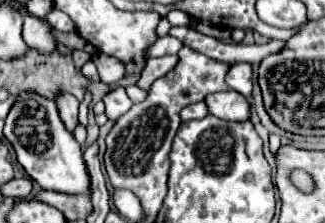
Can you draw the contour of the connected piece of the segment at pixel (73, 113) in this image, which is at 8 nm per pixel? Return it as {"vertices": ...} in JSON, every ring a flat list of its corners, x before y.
{"vertices":[[65,93,65,95,59,95,59,99,57,99,57,107,59,107,61,121,65,123,67,131,71,131,71,133,73,133,73,131,75,131,75,127,79,125,79,121,77,121,79,101,77,101,73,95]]}

